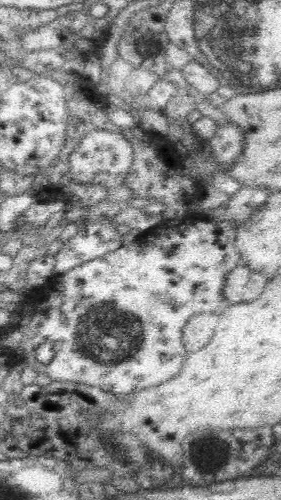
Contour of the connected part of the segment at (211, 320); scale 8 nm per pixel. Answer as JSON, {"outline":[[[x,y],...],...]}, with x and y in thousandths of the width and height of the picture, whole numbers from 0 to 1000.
{"outline":[[[708,628],[687,632],[648,660],[648,682],[662,706],[705,702],[765,668],[779,648],[776,628]]]}

